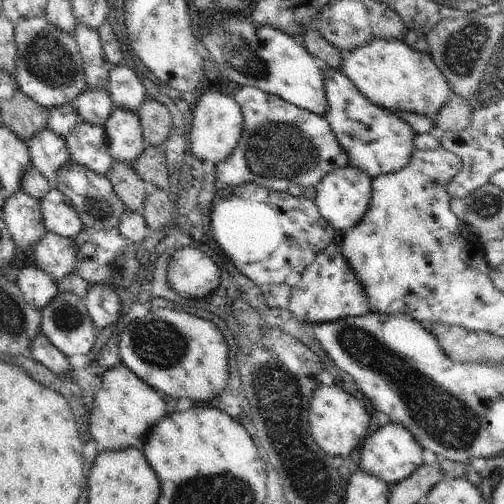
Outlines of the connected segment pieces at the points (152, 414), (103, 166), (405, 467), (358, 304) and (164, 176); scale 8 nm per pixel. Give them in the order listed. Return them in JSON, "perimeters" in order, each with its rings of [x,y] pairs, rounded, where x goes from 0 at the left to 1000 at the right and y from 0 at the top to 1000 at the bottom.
{"perimeters":[[[[240,722],[198,750],[198,770],[188,778],[179,812],[179,861],[210,893],[266,887],[282,895],[296,853],[329,823],[329,800],[310,772]]],[[[155,242],[129,278],[141,321],[171,329],[190,345],[216,345],[228,317],[214,302],[208,250]]],[[[778,837],[756,845],[742,861],[726,863],[712,891],[716,895],[714,937],[738,940],[738,944],[762,952],[772,966],[794,960],[798,952],[810,952],[833,925],[841,923],[841,913],[837,913],[841,891],[802,845],[778,841]]],[[[673,478],[659,480],[623,512],[611,532],[597,544],[595,560],[579,569],[575,587],[575,619],[583,619],[595,635],[611,635],[623,643],[643,643],[643,639],[667,639],[675,631],[706,631],[736,619],[730,607],[730,587],[722,579],[722,569],[687,512],[679,504]]],[[[298,288],[292,296],[286,296],[278,313],[272,313],[262,329],[292,371],[310,371],[317,373],[317,377],[337,379],[333,331],[325,300],[317,296],[317,290]]]]}

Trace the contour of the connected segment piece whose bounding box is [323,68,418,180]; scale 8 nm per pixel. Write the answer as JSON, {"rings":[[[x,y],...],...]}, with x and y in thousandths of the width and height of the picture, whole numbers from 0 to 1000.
{"rings":[[[647,135],[641,143],[643,179],[651,194],[651,226],[645,232],[671,282],[687,298],[690,329],[722,337],[738,357],[802,333],[825,298],[821,278],[829,262],[790,228],[742,210],[677,141]]]}

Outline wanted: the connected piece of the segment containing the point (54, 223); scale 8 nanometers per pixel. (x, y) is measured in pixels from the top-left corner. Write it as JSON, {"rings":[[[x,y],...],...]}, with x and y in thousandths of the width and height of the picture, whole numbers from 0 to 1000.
{"rings":[[[105,373],[81,393],[83,429],[89,454],[123,468],[123,472],[151,474],[167,452],[151,413],[137,393],[119,377]]]}

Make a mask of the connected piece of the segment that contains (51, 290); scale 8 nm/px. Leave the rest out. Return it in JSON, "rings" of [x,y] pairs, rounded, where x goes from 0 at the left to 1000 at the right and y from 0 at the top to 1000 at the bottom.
{"rings":[[[75,528],[48,530],[36,542],[30,560],[40,569],[56,607],[77,617],[95,607],[115,583],[113,560]]]}

